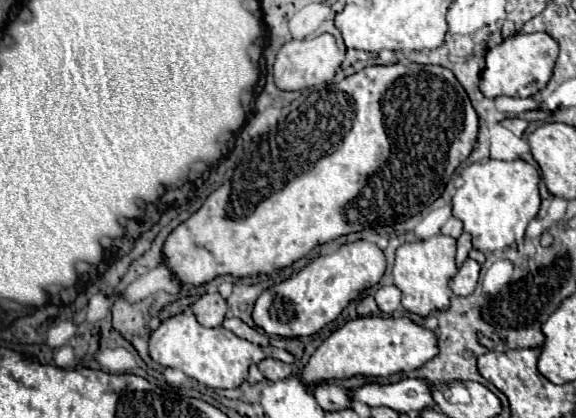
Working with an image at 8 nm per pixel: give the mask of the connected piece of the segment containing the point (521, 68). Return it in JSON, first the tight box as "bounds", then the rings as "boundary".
{"bounds":[481,32,559,98],"boundary":[[[519,32],[515,36],[509,36],[501,44],[487,50],[487,56],[485,56],[487,64],[481,74],[481,92],[487,98],[535,96],[547,86],[553,74],[553,66],[557,62],[557,54],[559,54],[559,46],[549,34],[543,34],[543,32],[521,34]]]}

